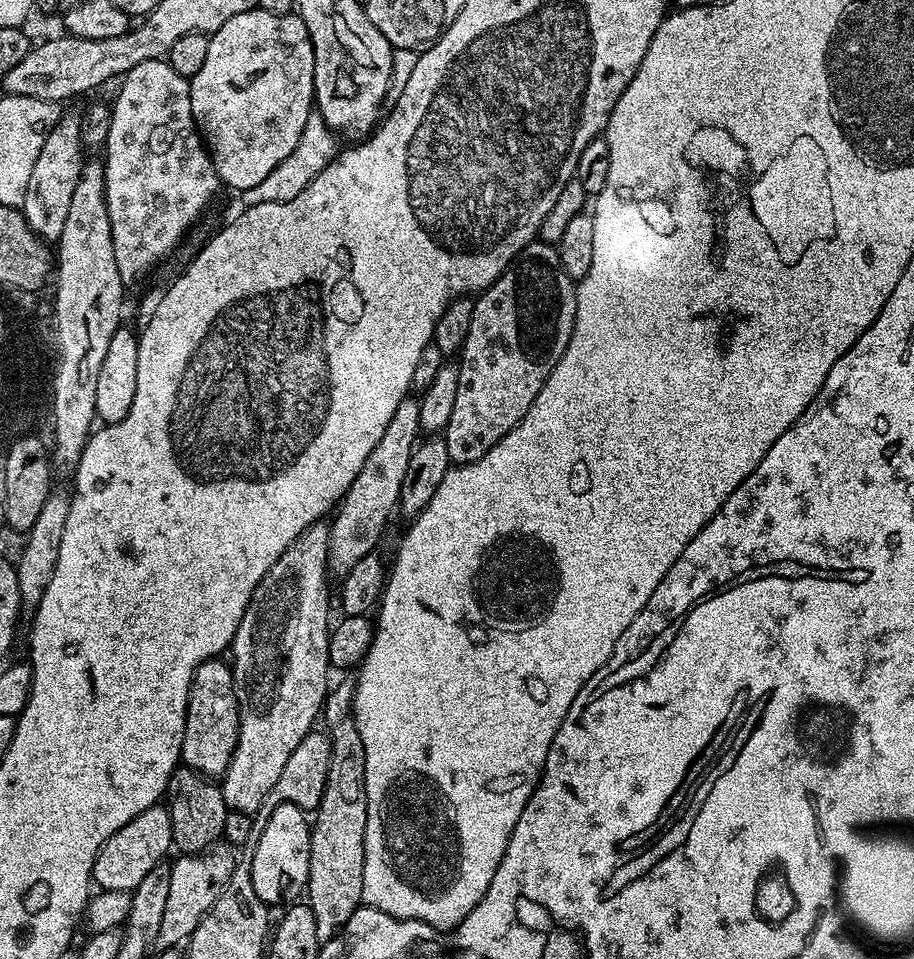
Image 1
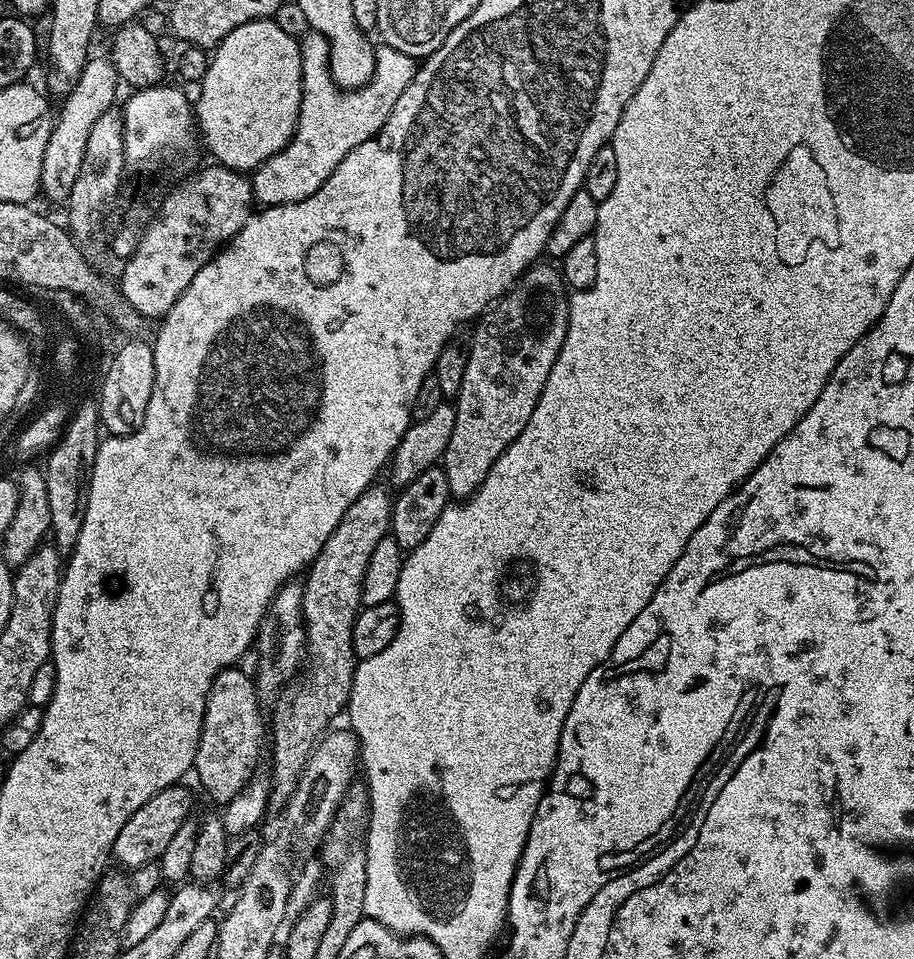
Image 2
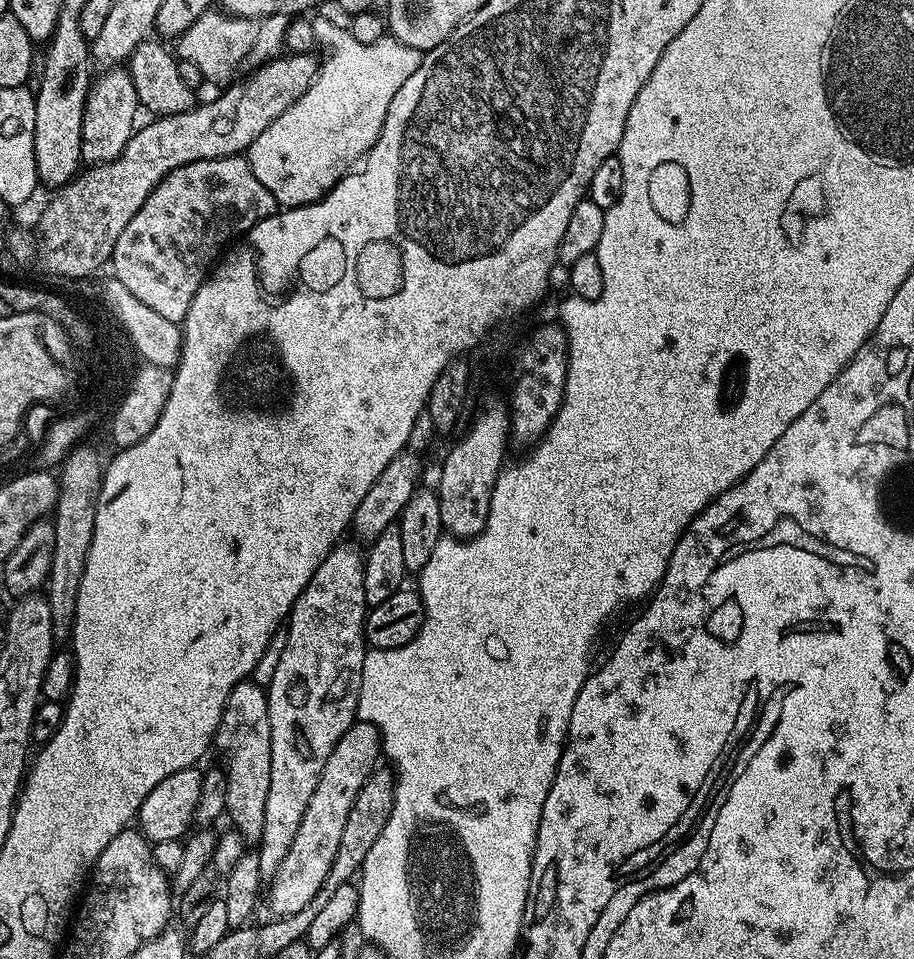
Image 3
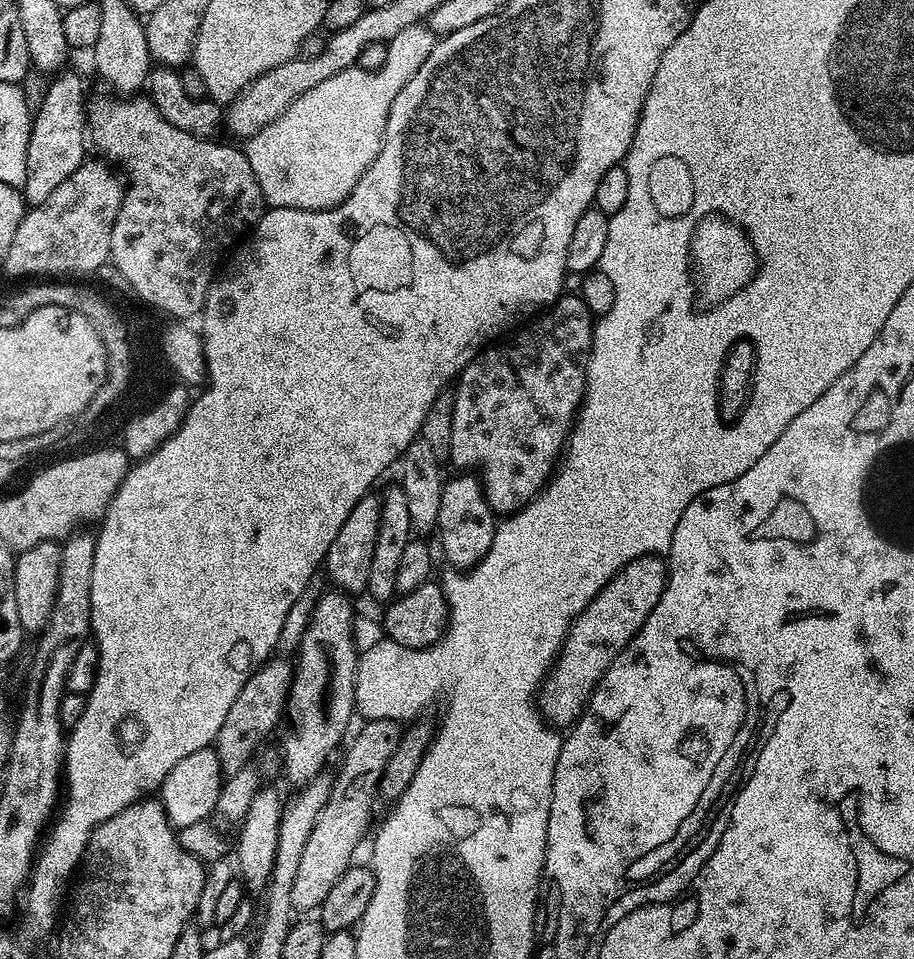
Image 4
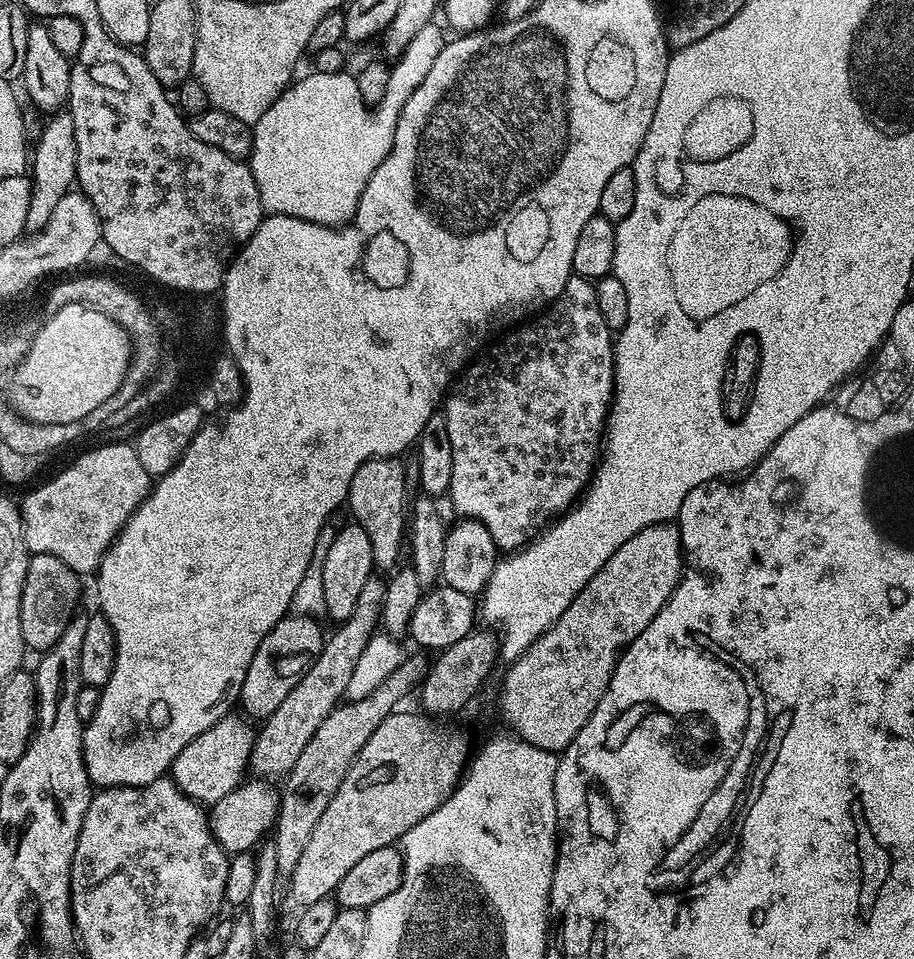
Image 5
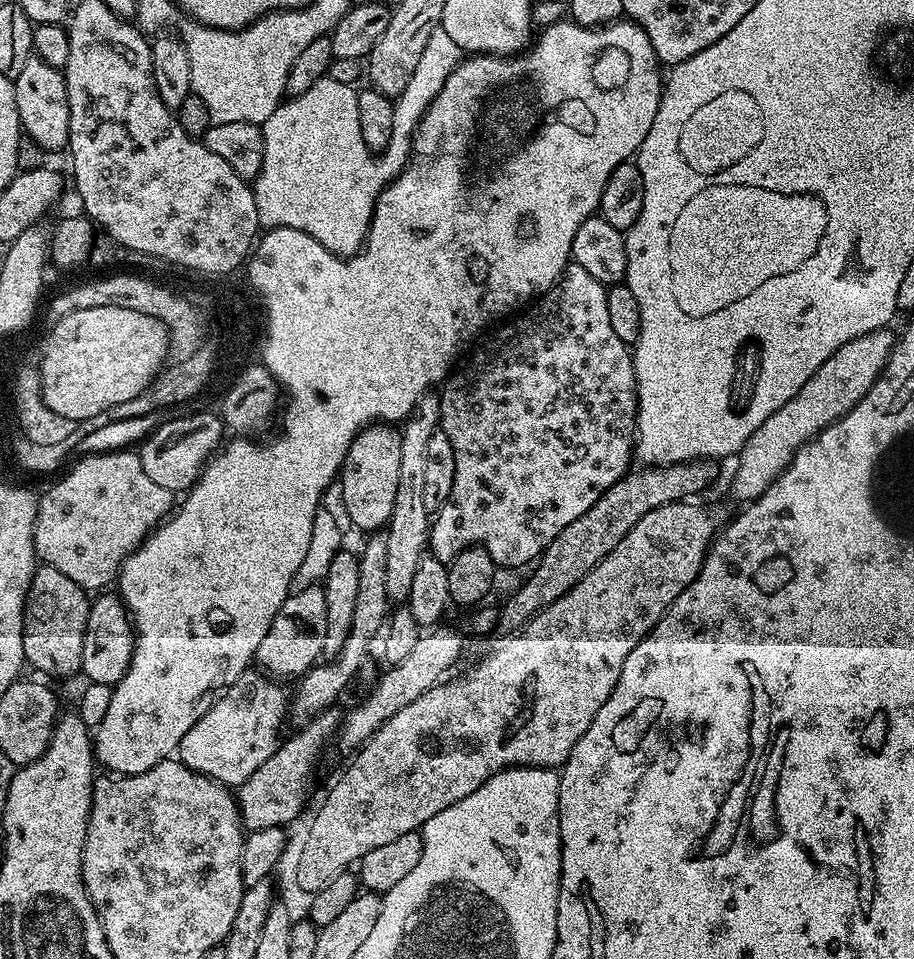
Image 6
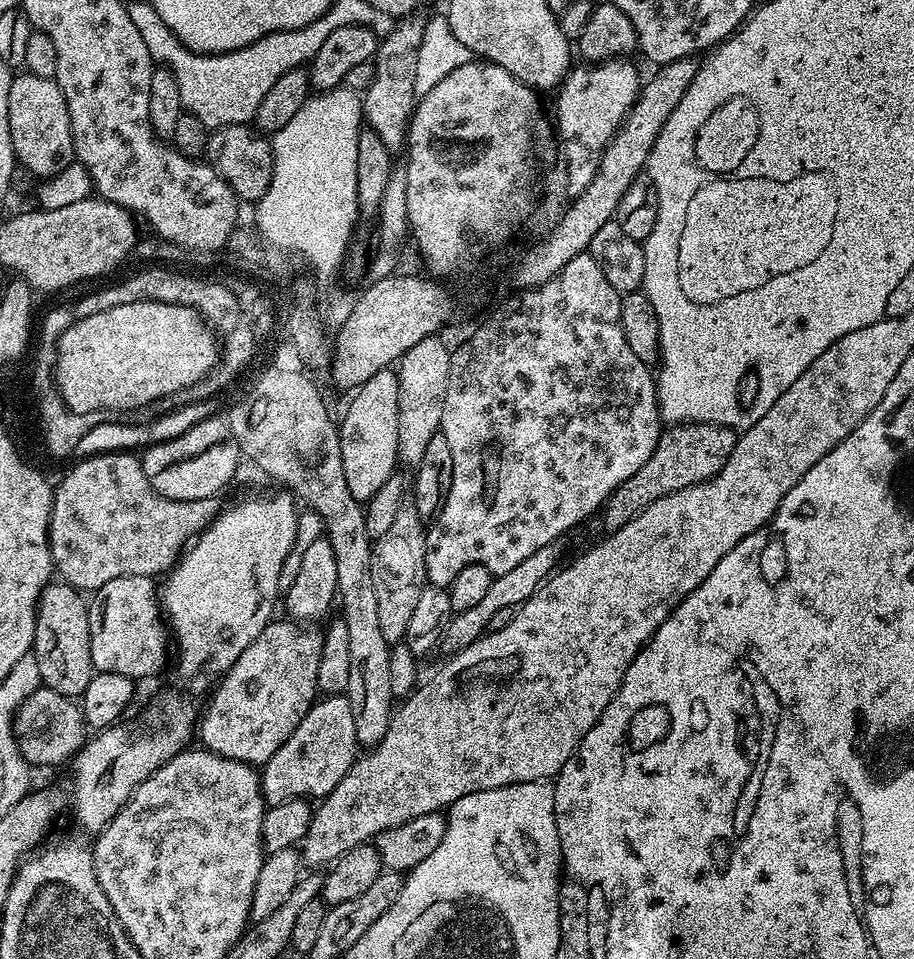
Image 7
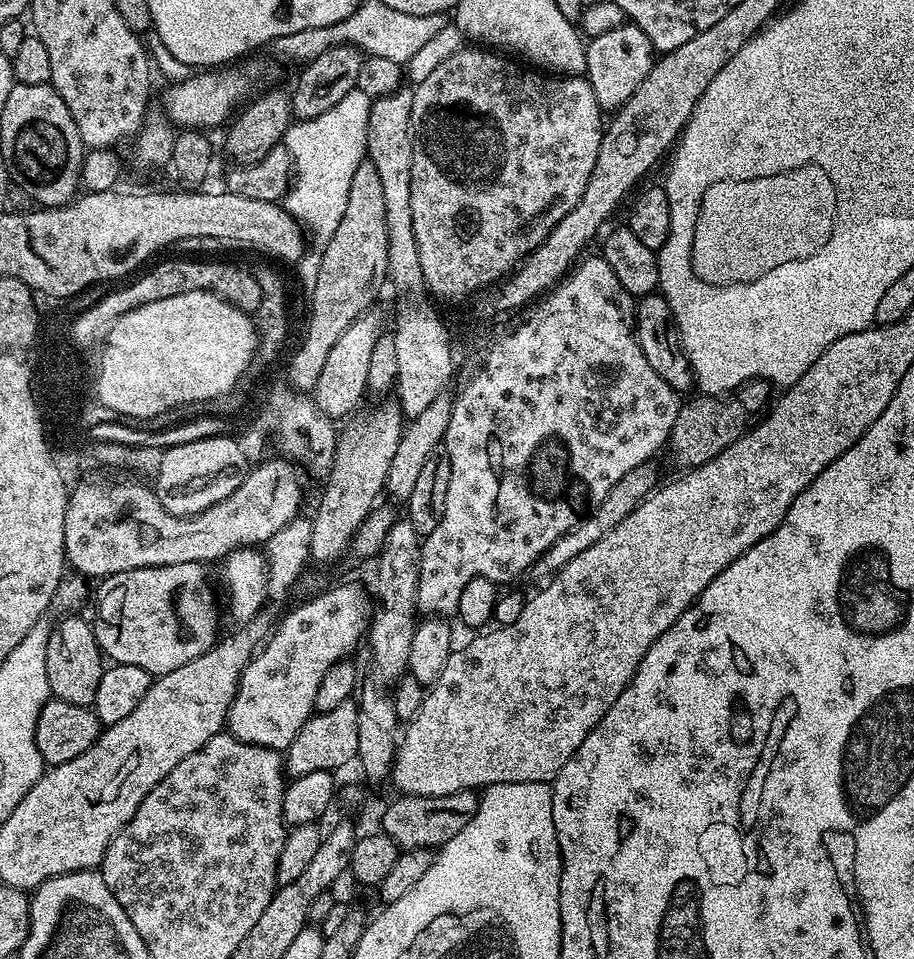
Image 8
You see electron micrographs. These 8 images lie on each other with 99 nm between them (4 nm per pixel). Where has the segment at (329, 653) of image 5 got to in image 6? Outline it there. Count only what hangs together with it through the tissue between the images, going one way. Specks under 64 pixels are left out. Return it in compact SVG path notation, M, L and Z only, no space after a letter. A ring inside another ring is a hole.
M377 530L365 540L368 541L365 542L364 549L359 549L358 552L358 598L354 598L354 620L350 622L350 634L346 638L346 646L342 646L339 656L329 659L327 662L317 663L299 677L298 683L300 683L300 686L296 690L296 696L294 692L290 700L290 716L293 721L297 720L297 725L303 726L307 724L319 712L325 712L337 703L336 699L347 690L348 683L352 679L354 681L357 679L361 665L366 662L367 656L364 655L368 652L368 643L375 636L377 639L381 635L382 629L385 627L390 615L390 601L386 594L386 535L383 531Z

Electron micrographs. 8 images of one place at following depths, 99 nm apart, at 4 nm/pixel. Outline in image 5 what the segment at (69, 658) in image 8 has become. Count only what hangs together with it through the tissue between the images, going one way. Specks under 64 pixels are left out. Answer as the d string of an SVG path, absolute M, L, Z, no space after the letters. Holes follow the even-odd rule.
M32 554L28 557L26 578L22 586L21 626L25 649L43 654L62 638L62 630L77 615L76 603L80 600L81 577L62 558L54 554Z

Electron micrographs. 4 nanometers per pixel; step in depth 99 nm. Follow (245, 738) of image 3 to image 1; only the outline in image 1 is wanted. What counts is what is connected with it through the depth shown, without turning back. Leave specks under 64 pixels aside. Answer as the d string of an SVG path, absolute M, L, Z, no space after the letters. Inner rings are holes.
M220 658L207 660L196 668L188 695L186 730L182 738L180 755L181 761L187 767L209 778L223 777L225 770L230 766L230 758L236 749L240 729L232 669L222 661L223 659Z

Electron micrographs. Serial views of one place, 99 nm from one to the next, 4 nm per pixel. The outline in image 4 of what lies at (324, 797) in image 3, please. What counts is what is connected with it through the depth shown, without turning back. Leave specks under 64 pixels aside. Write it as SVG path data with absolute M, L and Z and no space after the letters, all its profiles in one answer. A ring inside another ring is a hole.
M370 720L363 726L365 728L353 738L344 756L340 773L335 773L332 797L326 802L322 814L318 814L314 830L310 830L310 842L306 842L302 862L298 865L298 878L294 878L292 887L293 909L319 909L320 902L326 898L326 894L330 894L334 882L338 882L338 878L342 878L342 874L353 863L352 855L363 842L368 827L369 832L373 827L372 807L378 803L379 780L387 760L399 744L402 728L395 720Z

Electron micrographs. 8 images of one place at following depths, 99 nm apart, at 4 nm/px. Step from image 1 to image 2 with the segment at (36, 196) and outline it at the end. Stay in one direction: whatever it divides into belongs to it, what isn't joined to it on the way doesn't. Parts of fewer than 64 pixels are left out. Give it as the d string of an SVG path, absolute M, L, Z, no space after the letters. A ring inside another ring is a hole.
M93 55L84 64L78 82L63 97L61 108L58 108L58 119L52 125L50 142L46 142L46 154L42 154L42 178L40 192L48 200L63 205L68 199L70 190L82 170L82 157L86 151L86 142L90 139L90 130L94 122L102 118L113 107L116 100L118 77L116 66L107 55Z

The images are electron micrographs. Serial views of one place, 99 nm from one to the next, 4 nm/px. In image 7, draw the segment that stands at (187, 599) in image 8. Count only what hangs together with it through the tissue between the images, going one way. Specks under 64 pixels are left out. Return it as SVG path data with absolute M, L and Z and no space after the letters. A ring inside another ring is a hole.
M123 576L122 578L114 578L114 582L106 582L106 586L95 589L94 595L91 597L88 605L88 621L90 622L90 658L92 659L92 667L96 672L109 672L110 674L126 674L134 682L140 682L147 676L152 676L155 672L160 672L164 668L164 663L170 660L170 629L166 623L165 617L162 615L162 609L158 603L158 584L151 576Z

